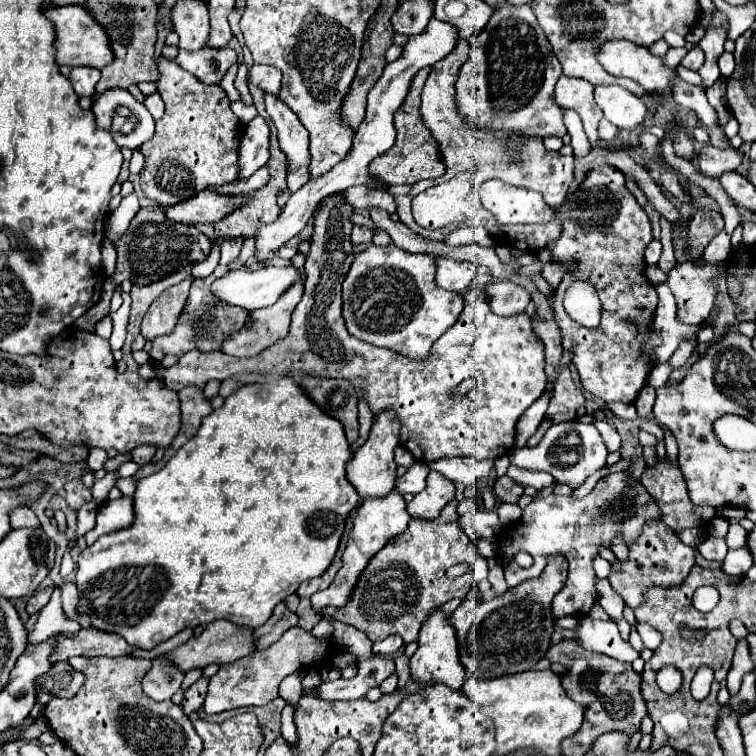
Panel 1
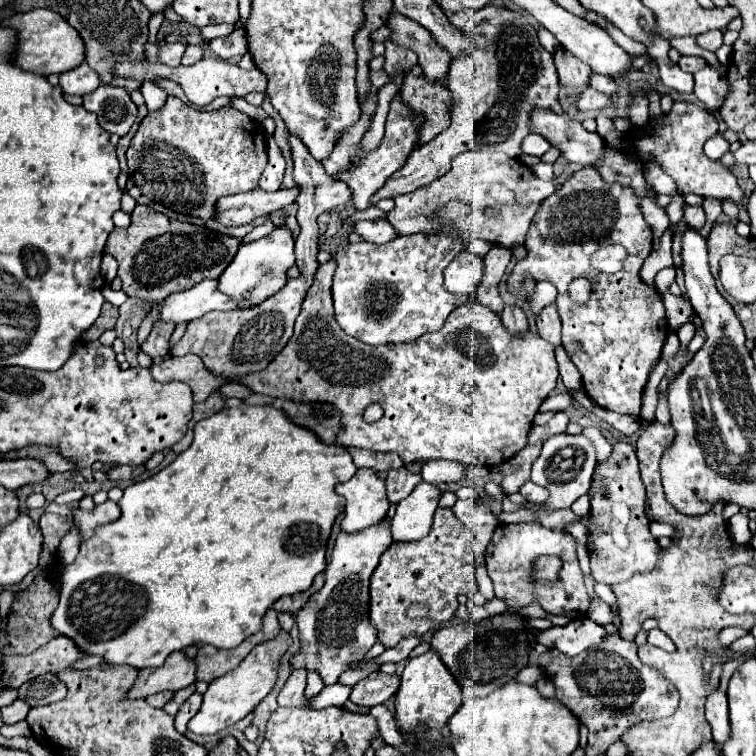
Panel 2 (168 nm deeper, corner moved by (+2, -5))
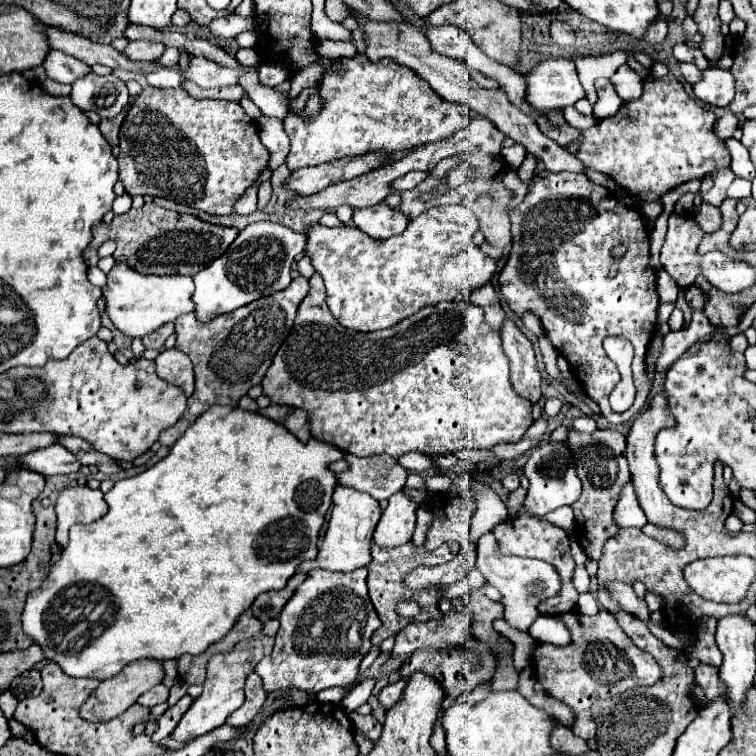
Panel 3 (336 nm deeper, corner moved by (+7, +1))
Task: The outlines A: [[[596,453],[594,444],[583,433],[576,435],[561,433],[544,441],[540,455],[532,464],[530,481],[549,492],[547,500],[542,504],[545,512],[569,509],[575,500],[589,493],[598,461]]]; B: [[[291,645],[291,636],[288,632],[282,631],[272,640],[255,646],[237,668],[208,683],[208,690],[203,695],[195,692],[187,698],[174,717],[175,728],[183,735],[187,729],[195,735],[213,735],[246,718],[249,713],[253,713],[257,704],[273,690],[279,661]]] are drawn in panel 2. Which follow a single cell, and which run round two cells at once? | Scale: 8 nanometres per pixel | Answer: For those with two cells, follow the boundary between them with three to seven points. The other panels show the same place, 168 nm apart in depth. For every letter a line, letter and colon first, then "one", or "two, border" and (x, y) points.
A: one
B: two, border (202, 695), (200, 707), (187, 722), (186, 726), (188, 728)

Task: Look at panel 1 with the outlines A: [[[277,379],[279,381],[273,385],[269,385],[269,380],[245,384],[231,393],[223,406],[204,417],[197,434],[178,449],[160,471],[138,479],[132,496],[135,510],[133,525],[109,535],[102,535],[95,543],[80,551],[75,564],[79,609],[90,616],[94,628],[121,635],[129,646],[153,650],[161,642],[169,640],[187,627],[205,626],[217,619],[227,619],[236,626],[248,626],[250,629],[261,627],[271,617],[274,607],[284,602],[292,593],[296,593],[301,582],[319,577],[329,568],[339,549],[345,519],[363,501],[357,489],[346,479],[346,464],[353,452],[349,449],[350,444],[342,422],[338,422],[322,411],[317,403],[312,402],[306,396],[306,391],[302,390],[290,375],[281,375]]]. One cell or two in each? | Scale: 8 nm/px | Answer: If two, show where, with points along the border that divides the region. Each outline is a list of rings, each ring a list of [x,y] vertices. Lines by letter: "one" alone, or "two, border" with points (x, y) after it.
A: one

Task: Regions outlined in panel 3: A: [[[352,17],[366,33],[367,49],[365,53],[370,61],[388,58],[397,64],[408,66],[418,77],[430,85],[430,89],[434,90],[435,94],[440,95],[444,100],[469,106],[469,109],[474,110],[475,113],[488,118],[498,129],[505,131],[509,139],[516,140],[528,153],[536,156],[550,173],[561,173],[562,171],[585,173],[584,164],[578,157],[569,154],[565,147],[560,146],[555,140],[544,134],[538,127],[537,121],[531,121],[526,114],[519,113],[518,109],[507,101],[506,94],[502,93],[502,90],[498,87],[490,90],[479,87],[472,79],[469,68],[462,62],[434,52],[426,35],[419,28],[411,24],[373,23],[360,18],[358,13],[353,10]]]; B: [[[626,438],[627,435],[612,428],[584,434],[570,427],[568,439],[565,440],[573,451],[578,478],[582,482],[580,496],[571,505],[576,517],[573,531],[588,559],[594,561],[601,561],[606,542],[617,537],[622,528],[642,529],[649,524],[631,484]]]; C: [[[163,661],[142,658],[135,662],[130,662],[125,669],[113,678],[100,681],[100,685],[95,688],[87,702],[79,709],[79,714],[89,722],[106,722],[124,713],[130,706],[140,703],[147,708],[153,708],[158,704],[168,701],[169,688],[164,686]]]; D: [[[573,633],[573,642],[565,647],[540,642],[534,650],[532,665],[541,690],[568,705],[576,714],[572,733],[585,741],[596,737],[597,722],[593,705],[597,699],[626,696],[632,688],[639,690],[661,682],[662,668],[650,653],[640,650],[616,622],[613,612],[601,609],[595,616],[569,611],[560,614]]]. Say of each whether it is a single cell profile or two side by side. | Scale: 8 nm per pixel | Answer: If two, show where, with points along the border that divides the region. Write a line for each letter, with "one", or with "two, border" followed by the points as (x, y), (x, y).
A: one
B: two, border (630, 483), (621, 490), (614, 509), (614, 520), (621, 528)
C: two, border (161, 683), (148, 689), (137, 702)
D: one

